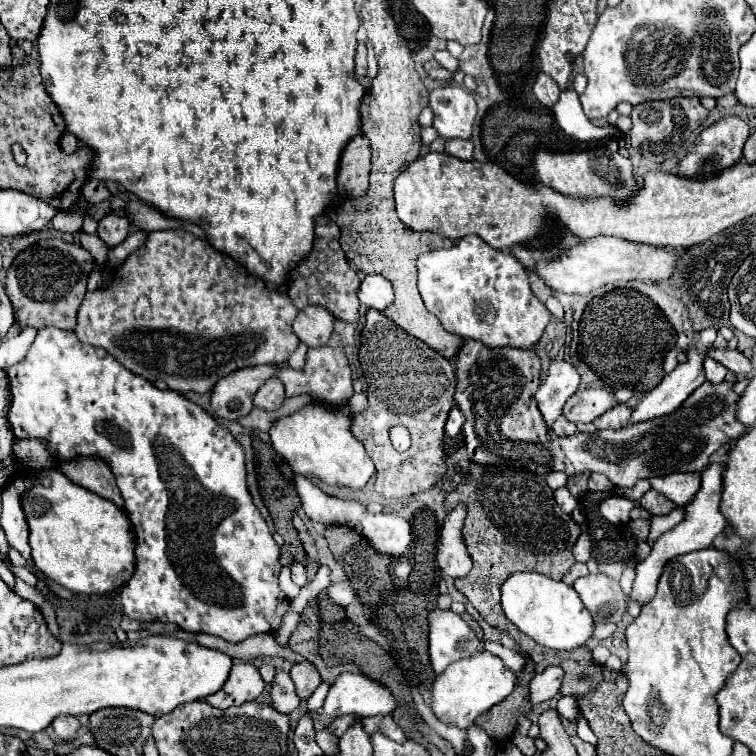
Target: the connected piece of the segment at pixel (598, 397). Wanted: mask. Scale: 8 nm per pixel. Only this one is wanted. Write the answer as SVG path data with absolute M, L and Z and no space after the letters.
M586 388L578 390L574 396L570 396L570 400L566 400L562 416L574 424L592 422L612 406L616 406L616 400L610 396L608 388Z

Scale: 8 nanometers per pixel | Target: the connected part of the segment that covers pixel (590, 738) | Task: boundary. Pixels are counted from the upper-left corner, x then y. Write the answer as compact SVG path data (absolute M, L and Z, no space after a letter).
M578 710L578 736L582 738L582 740L586 740L586 742L590 742L590 744L596 744L596 736L594 736L594 732L590 730L590 726L588 726L588 720L584 718L584 714L582 714L582 710Z

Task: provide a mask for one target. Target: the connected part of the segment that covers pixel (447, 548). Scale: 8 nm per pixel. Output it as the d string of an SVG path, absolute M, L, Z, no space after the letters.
M458 504L448 512L444 528L442 528L438 552L436 552L438 566L450 578L466 576L472 568L472 560L462 540L462 524L464 524L466 512L468 508L464 504Z

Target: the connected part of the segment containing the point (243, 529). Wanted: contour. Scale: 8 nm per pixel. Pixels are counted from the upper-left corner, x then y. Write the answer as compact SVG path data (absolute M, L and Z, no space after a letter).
M54 326L38 330L38 336L32 342L28 354L8 370L8 380L10 380L10 392L12 392L8 422L10 422L16 438L44 438L50 444L52 456L54 458L58 456L62 460L72 458L72 456L100 456L108 462L110 470L114 472L118 490L124 498L124 510L126 510L128 520L132 522L134 532L136 532L136 570L134 570L132 578L120 590L120 600L122 600L126 616L130 616L132 620L142 620L142 622L152 622L152 620L174 622L188 632L206 632L212 636L220 636L230 644L240 644L240 642L244 642L252 636L260 636L260 634L276 636L282 630L284 616L290 610L290 598L278 586L278 574L282 568L280 548L274 542L262 514L258 512L258 508L252 502L252 496L246 488L244 452L228 428L218 424L204 408L186 400L182 394L178 394L174 390L158 390L154 384L150 384L142 376L128 372L106 350L96 348L96 346L86 346L76 338L76 334L72 330L60 330Z

